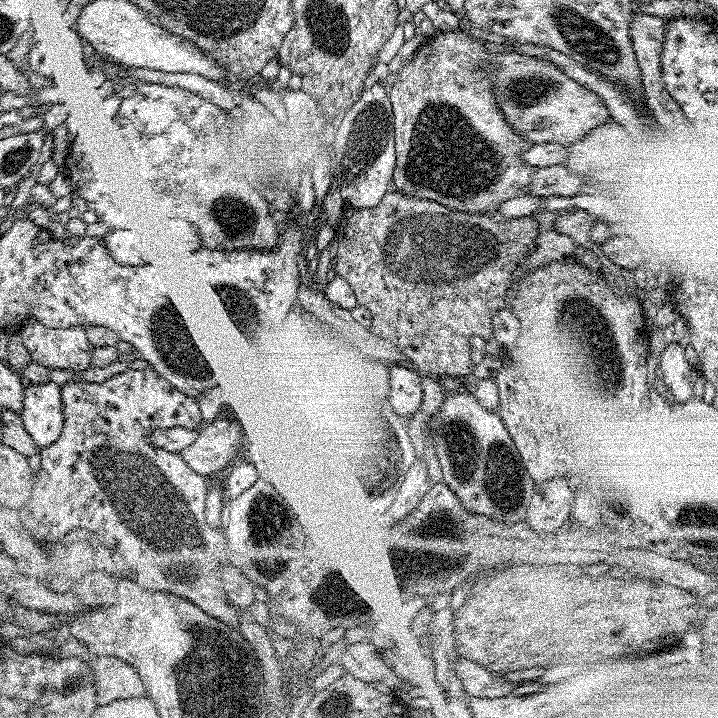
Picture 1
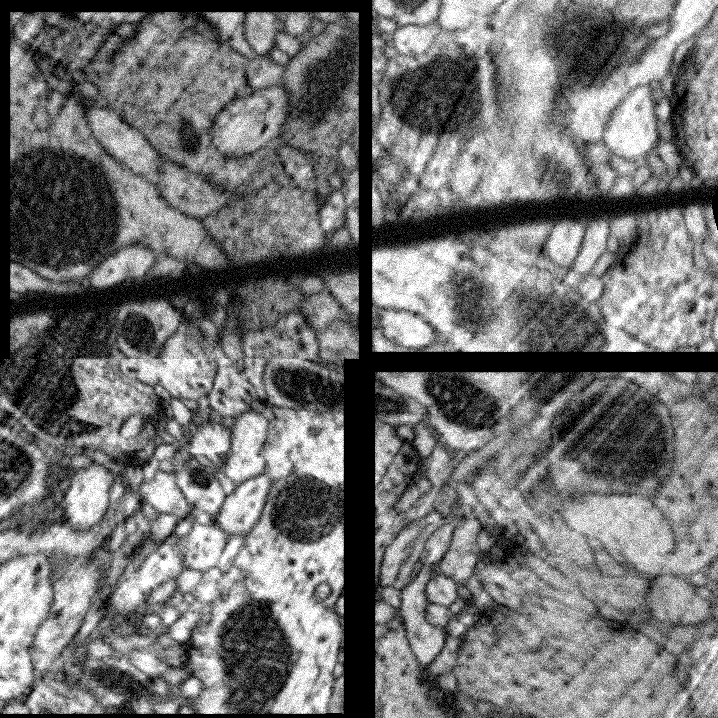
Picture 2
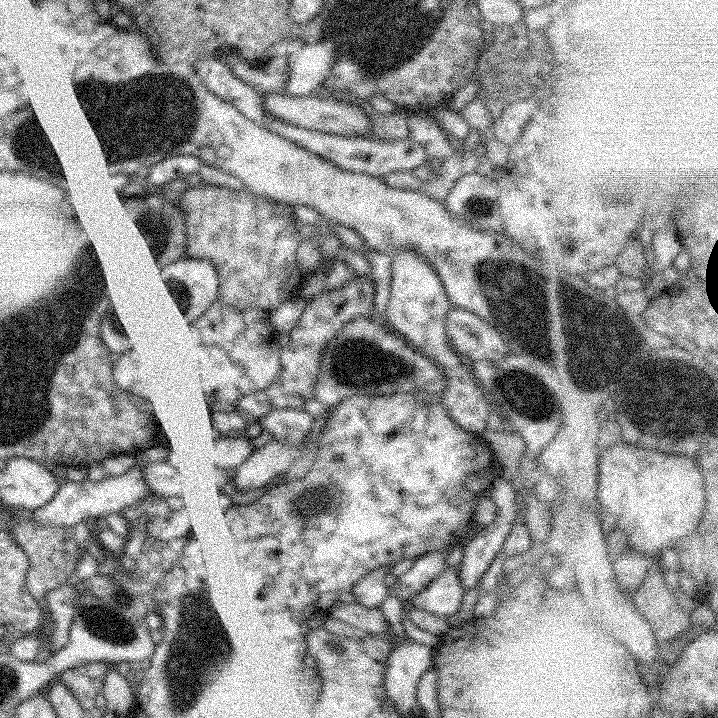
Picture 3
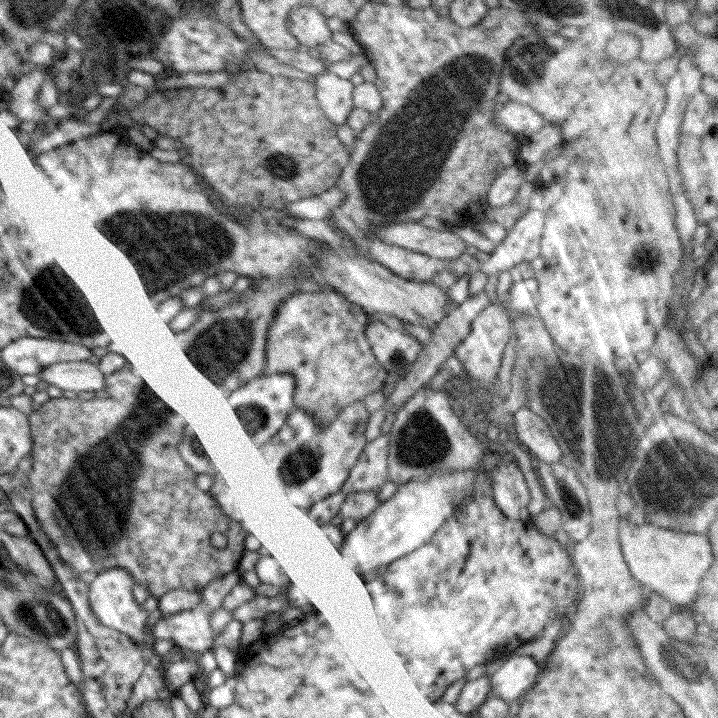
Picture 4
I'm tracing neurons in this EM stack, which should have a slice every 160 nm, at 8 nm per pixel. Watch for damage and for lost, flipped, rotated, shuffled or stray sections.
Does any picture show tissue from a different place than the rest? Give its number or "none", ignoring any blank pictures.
none

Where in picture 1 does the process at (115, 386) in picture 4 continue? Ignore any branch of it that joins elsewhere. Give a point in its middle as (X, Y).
(335, 34)

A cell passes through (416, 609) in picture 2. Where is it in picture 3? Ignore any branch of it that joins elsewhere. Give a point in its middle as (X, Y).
(409, 660)

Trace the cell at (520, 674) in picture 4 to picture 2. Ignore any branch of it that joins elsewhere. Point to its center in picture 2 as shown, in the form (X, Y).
(440, 589)

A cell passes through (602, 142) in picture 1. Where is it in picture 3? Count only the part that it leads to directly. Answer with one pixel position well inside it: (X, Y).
(325, 116)

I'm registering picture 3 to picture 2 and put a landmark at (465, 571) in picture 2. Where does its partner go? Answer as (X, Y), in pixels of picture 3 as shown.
(467, 587)

